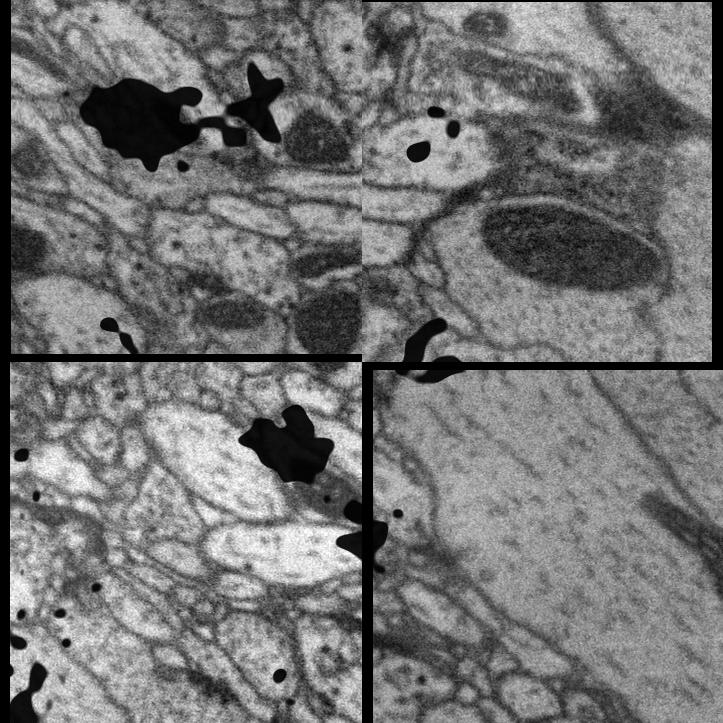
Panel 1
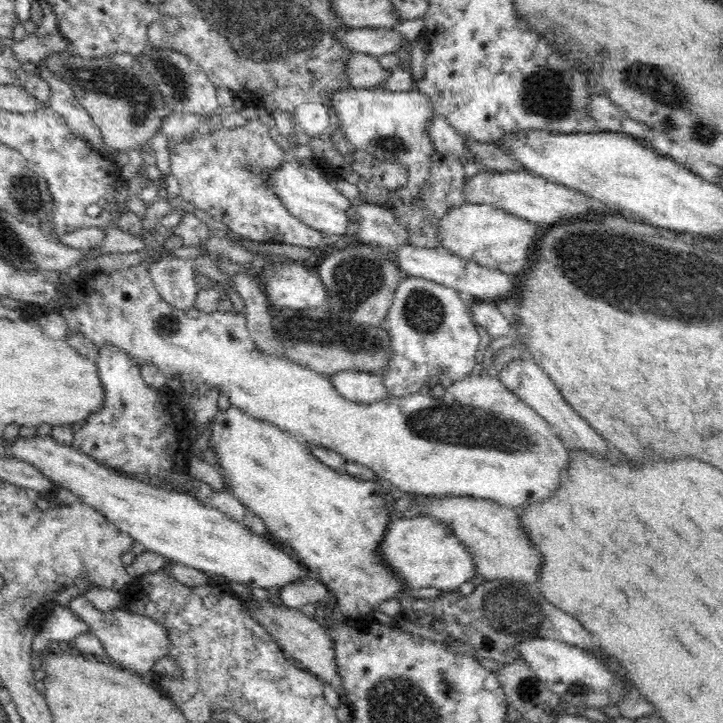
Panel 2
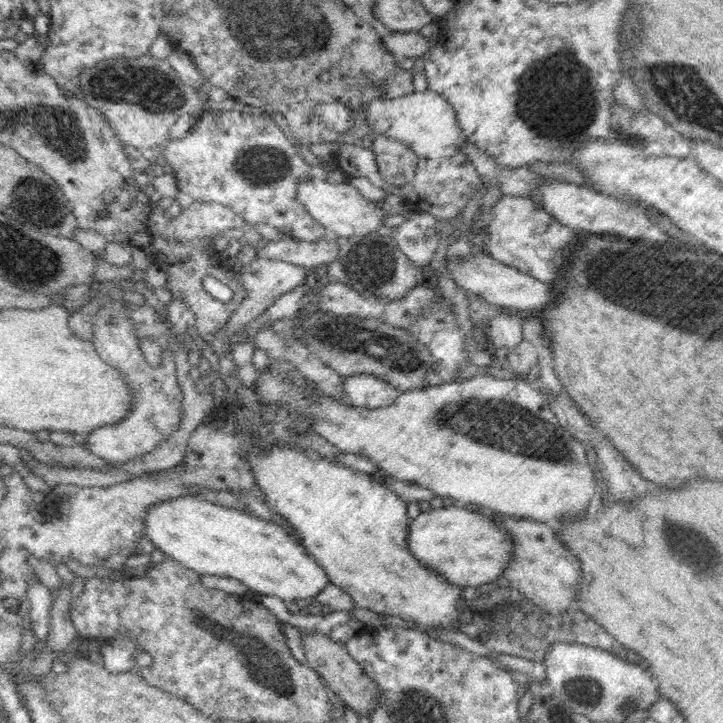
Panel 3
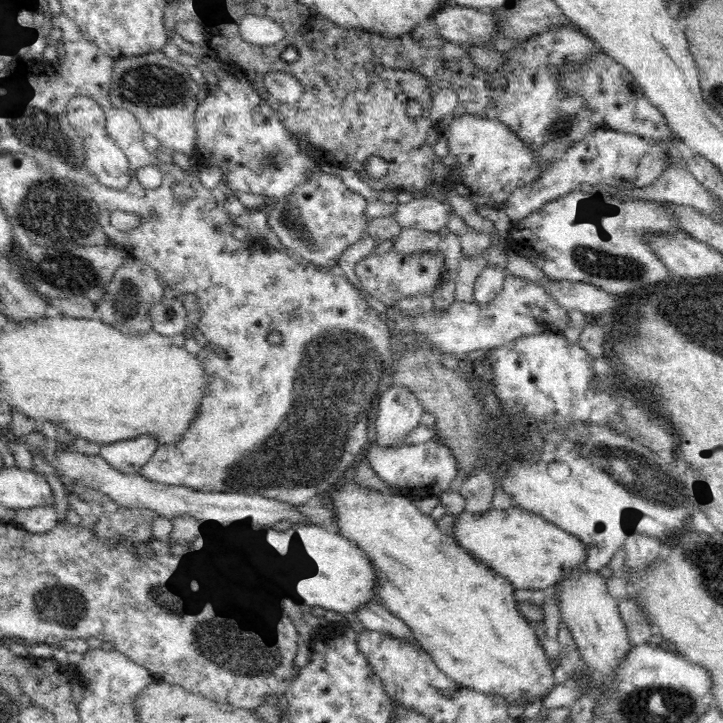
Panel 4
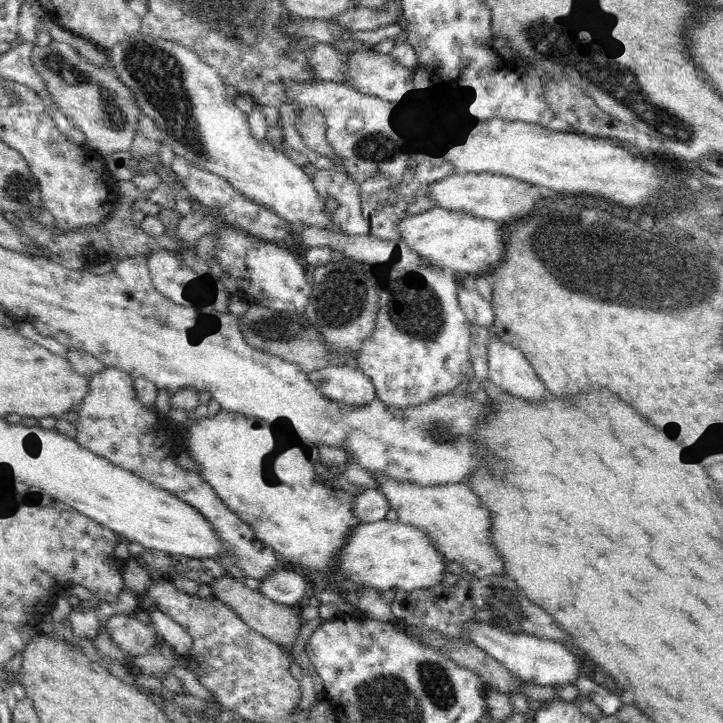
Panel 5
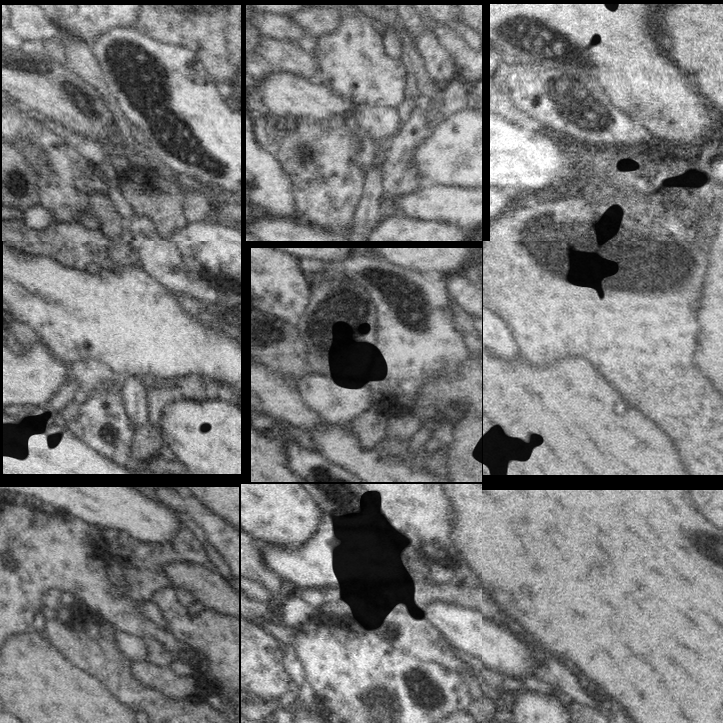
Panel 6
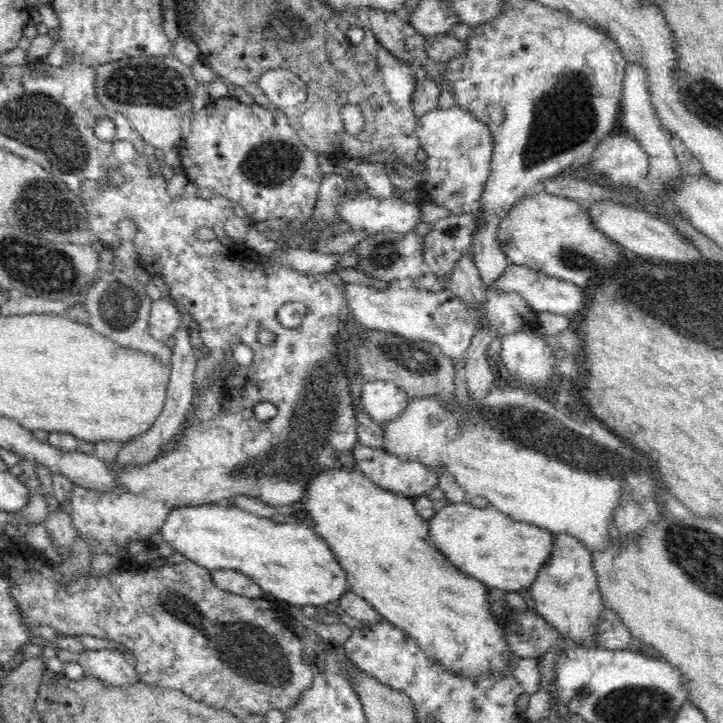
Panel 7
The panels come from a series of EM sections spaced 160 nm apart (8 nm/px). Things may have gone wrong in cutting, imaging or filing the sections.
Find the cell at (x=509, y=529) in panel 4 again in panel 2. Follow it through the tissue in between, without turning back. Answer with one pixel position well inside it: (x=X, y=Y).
(x=423, y=553)

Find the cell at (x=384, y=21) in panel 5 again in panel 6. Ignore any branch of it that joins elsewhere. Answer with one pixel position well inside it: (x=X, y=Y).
(x=318, y=20)

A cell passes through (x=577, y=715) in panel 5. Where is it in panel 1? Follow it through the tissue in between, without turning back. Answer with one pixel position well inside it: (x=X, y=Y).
(x=525, y=696)

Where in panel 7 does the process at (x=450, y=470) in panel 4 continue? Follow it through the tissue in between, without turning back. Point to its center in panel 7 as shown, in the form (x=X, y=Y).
(x=410, y=479)

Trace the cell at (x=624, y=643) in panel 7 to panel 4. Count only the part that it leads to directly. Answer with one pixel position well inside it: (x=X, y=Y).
(x=639, y=630)

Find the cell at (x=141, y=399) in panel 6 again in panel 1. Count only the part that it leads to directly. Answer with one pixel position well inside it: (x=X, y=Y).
(x=134, y=450)

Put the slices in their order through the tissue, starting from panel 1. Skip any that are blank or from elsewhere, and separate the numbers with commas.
1, 6, 5, 2, 3, 7, 4

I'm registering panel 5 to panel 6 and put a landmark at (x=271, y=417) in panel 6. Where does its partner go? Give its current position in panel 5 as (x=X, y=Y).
(x=261, y=410)

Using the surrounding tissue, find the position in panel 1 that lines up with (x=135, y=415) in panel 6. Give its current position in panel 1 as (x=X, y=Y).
(x=142, y=423)

